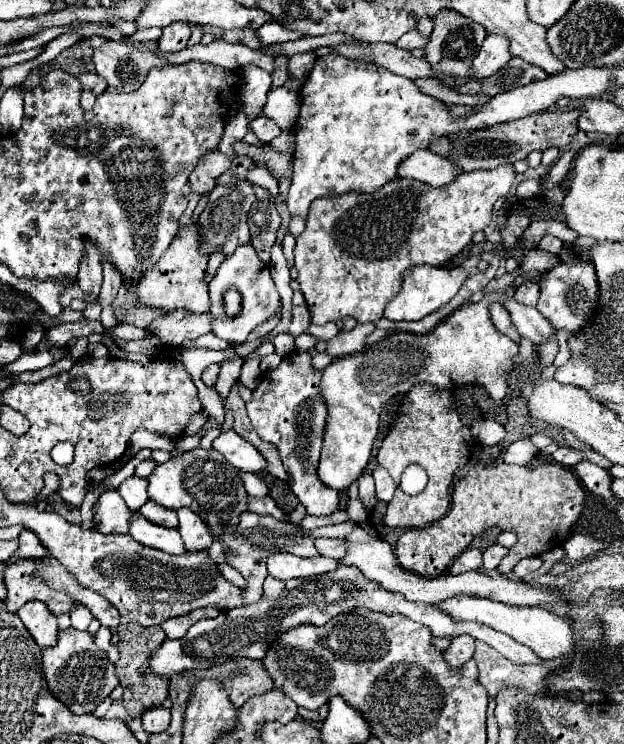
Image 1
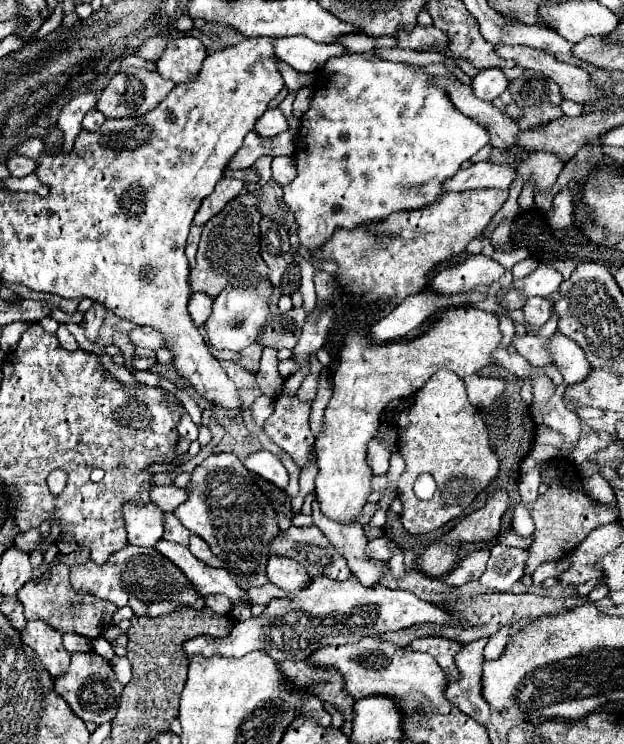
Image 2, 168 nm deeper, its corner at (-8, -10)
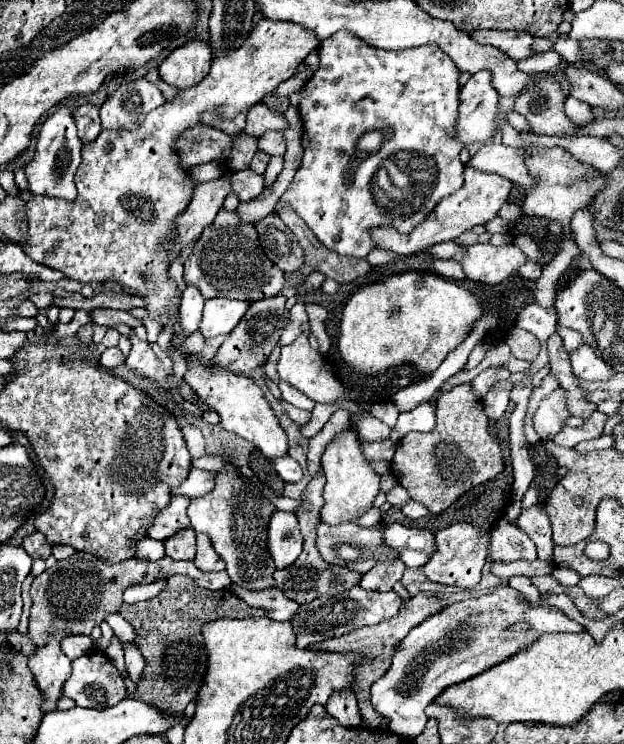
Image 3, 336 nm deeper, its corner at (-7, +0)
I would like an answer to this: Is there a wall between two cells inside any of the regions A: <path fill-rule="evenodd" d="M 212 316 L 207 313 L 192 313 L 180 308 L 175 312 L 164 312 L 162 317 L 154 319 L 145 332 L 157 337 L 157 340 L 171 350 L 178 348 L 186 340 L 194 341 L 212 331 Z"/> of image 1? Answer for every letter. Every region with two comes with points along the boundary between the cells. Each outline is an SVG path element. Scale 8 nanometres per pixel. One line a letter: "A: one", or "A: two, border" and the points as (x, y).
A: one

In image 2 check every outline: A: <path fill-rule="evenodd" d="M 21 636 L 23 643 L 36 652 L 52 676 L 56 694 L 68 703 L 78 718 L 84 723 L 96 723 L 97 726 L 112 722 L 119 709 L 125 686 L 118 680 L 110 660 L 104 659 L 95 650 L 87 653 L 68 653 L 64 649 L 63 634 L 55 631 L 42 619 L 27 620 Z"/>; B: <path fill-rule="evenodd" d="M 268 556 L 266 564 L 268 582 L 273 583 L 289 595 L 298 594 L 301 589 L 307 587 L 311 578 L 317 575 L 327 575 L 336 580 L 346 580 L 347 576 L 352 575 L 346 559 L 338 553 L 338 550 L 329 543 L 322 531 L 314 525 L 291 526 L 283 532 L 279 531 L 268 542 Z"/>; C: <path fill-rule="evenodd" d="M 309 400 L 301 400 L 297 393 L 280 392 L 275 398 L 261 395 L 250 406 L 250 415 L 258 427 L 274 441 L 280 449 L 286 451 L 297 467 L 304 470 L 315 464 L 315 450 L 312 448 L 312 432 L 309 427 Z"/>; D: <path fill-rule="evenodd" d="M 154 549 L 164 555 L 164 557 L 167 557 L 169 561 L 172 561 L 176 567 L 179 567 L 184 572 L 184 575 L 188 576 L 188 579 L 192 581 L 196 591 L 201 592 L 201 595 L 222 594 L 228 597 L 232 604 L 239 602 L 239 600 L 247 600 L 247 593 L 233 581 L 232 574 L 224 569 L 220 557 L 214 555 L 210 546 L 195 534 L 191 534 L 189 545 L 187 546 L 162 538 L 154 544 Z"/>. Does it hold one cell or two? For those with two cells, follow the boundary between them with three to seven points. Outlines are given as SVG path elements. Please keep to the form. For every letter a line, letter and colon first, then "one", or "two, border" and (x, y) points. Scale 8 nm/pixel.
A: two, border (71, 654), (67, 668), (53, 678)
B: two, border (269, 556), (273, 553), (288, 556), (297, 561), (311, 577)
C: two, border (275, 398), (271, 415), (263, 423), (263, 427)
D: two, border (187, 546), (199, 560), (206, 564), (214, 567), (223, 566)

